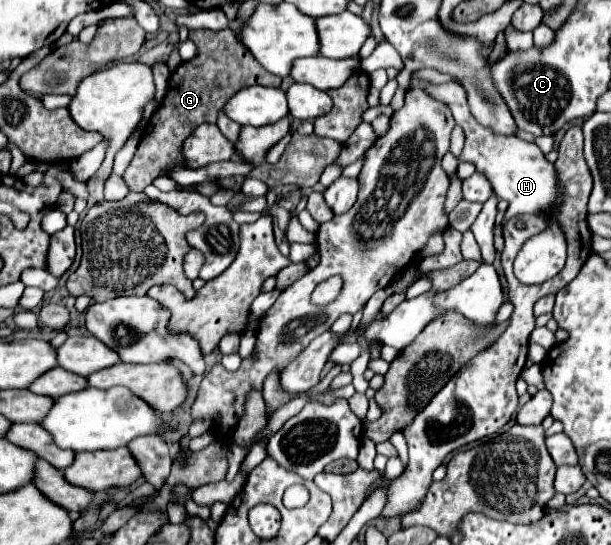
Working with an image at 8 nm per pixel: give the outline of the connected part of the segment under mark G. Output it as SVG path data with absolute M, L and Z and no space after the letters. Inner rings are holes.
M194 29L190 31L190 39L194 41L198 53L194 59L182 63L168 79L168 89L154 111L154 115L148 121L148 127L142 135L142 141L138 145L138 151L134 159L130 161L124 181L130 187L130 191L144 191L158 175L162 175L162 169L184 165L184 159L180 155L182 141L202 123L216 123L218 113L222 105L240 89L250 85L264 85L264 87L280 87L280 77L268 73L262 69L258 61L254 61L252 53L244 49L232 31L206 31L206 29Z

